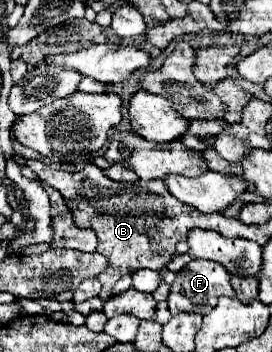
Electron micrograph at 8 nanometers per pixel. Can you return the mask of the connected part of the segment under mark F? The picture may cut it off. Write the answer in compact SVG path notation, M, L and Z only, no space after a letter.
M196 259L176 275L168 293L168 307L172 313L194 311L206 315L220 295L234 297L228 271L224 271L220 263Z

